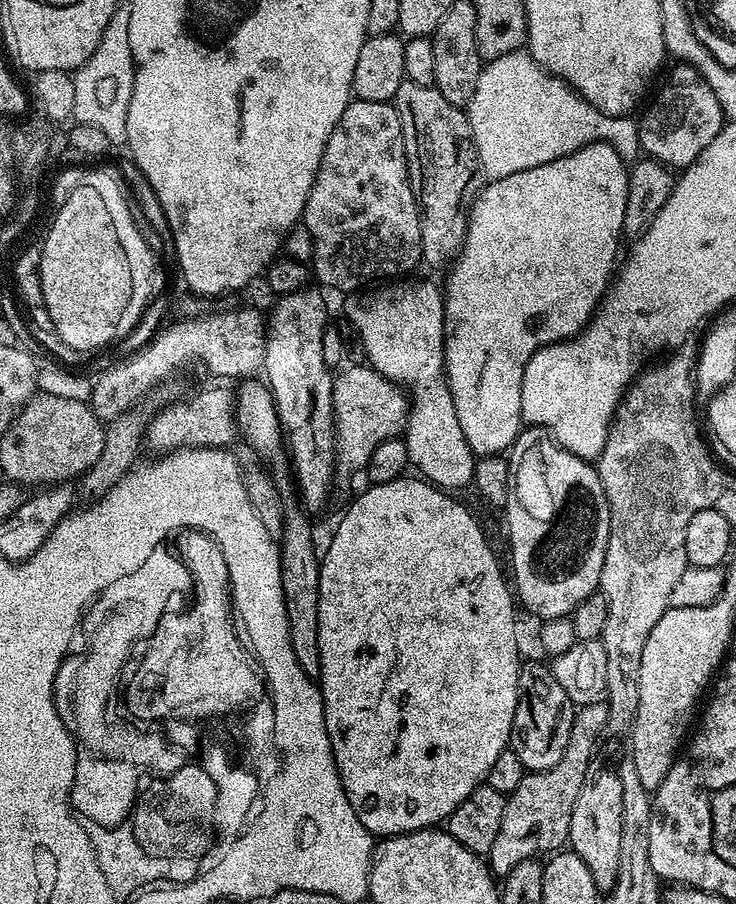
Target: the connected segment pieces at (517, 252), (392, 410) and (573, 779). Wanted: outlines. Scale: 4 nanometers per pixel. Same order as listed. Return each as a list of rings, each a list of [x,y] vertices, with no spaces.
[[[587,144],[574,154],[566,154],[554,162],[546,162],[542,166],[534,166],[530,170],[522,170],[518,174],[510,174],[506,178],[485,183],[472,202],[468,211],[468,233],[464,246],[460,249],[451,265],[452,273],[448,276],[448,285],[443,285],[444,294],[444,379],[448,381],[450,398],[454,398],[454,414],[458,414],[458,426],[462,426],[462,434],[466,434],[466,442],[472,455],[499,456],[507,453],[515,445],[517,436],[522,431],[520,407],[522,406],[522,374],[526,370],[526,362],[539,348],[547,344],[557,344],[559,340],[569,340],[577,336],[589,320],[592,319],[617,267],[616,251],[620,248],[620,240],[624,236],[624,215],[626,214],[626,198],[628,197],[629,165],[609,144]]]
[[[351,365],[345,372],[336,372],[332,381],[332,401],[334,402],[334,430],[336,431],[336,475],[352,476],[355,472],[363,473],[370,462],[370,454],[386,440],[394,440],[404,435],[404,427],[408,425],[408,406],[410,397],[392,380],[378,374],[371,366]]]
[[[595,702],[577,707],[570,730],[570,742],[566,742],[566,750],[562,750],[558,766],[550,766],[550,770],[541,772],[528,772],[517,790],[509,793],[499,834],[486,854],[486,862],[493,875],[504,878],[520,862],[559,851],[567,843],[574,804],[584,779],[593,767],[592,755],[596,752],[600,731],[603,733],[607,726],[607,703]]]

